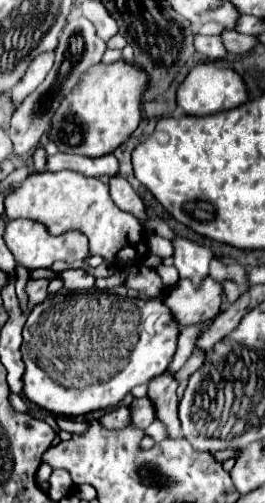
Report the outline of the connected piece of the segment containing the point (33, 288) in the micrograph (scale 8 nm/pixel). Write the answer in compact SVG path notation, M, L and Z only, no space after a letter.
M31 279L31 281L27 281L25 293L29 297L29 307L35 307L41 301L47 299L47 285L49 285L49 279L35 279L35 281Z

